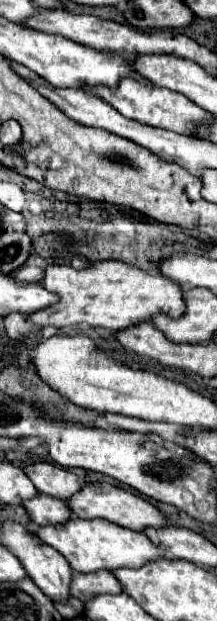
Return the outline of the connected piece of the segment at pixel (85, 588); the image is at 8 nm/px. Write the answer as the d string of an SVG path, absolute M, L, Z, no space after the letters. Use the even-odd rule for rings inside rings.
M90 572L90 574L74 574L70 584L70 594L82 602L92 600L100 594L122 594L122 584L110 572Z

